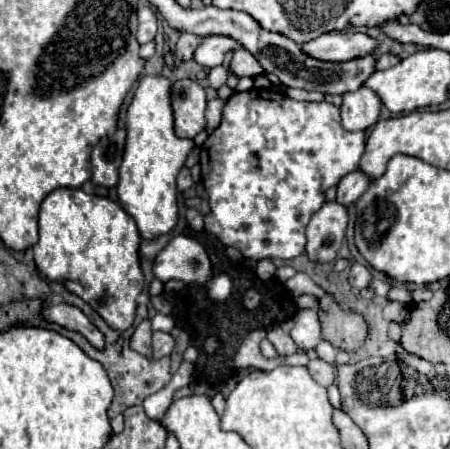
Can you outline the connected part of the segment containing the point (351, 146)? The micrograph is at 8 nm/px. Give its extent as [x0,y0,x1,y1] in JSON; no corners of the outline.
[200,85,380,261]

